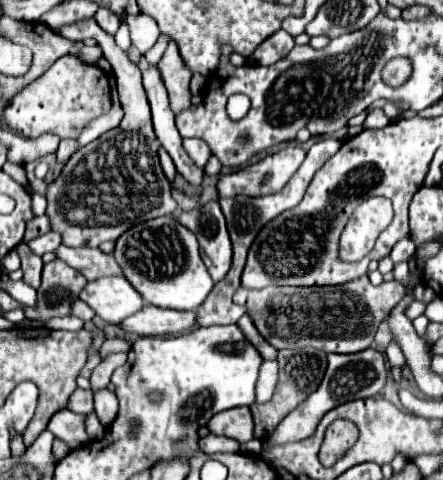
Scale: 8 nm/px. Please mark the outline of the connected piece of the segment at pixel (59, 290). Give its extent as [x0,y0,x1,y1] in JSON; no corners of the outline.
[26,260,88,320]

